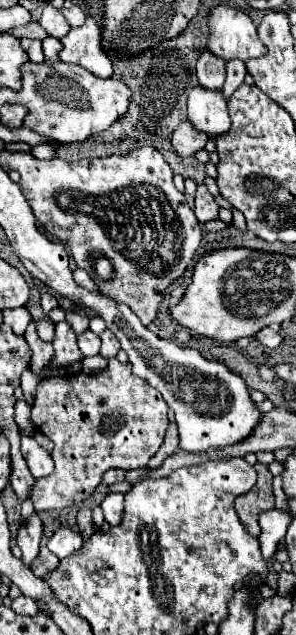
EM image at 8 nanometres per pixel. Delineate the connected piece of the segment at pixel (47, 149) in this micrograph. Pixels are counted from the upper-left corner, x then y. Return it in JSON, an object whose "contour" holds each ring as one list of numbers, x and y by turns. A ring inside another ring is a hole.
{"contour":[[40,144,37,146,34,146,31,149,32,155,34,155,36,158,40,160,50,160,53,159,53,155,55,154,57,149,56,145,52,144]]}

